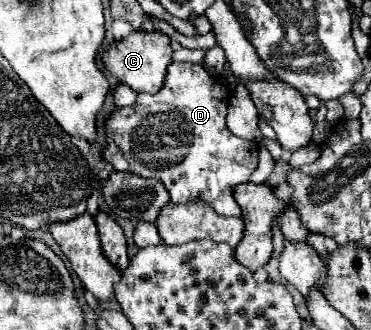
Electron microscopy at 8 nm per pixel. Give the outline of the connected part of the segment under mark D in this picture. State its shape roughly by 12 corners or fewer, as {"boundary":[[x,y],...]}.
{"boundary":[[173,62],[107,118],[115,170],[175,204],[241,216],[259,148],[225,124],[229,86]]}

